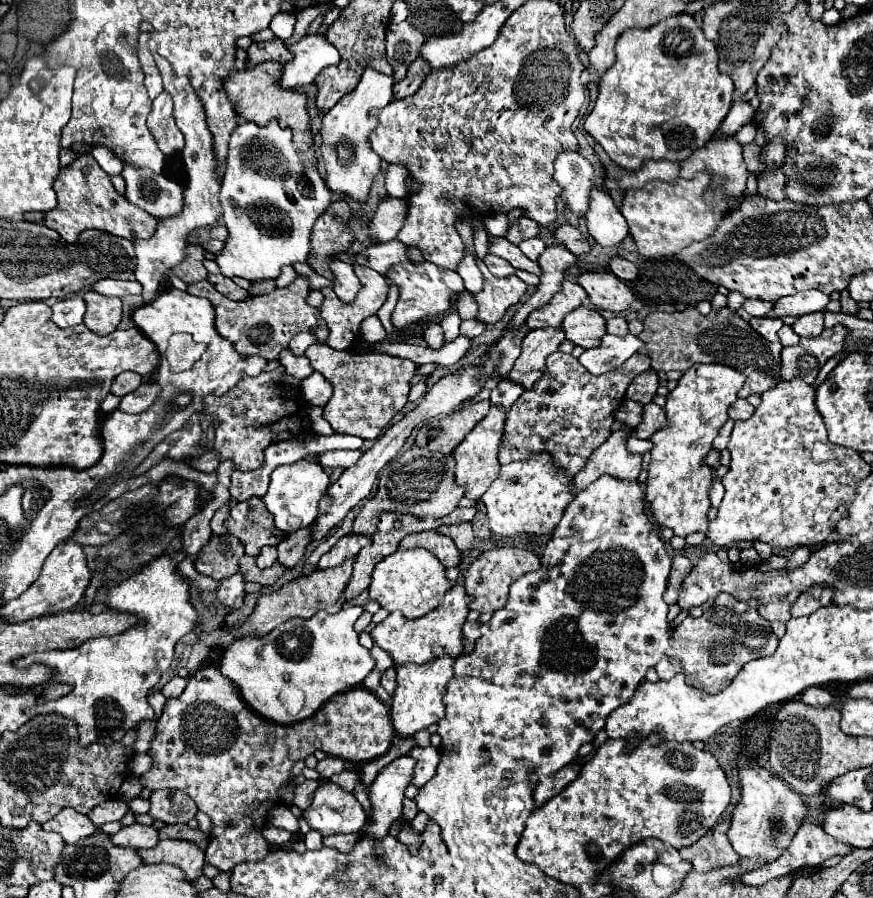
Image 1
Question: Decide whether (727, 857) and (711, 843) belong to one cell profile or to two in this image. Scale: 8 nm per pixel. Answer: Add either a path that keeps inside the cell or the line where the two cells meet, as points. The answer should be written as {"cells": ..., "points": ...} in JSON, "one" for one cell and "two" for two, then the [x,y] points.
{"cells":"one","points":[[714,856]]}

